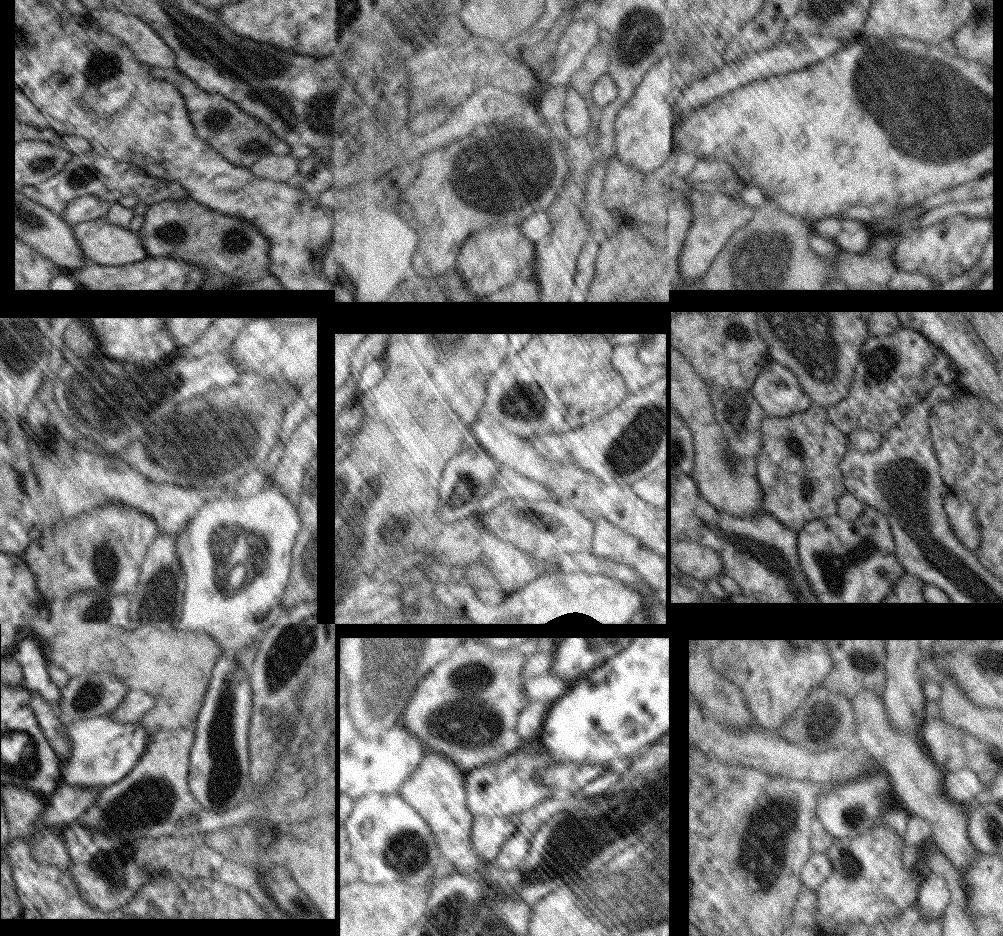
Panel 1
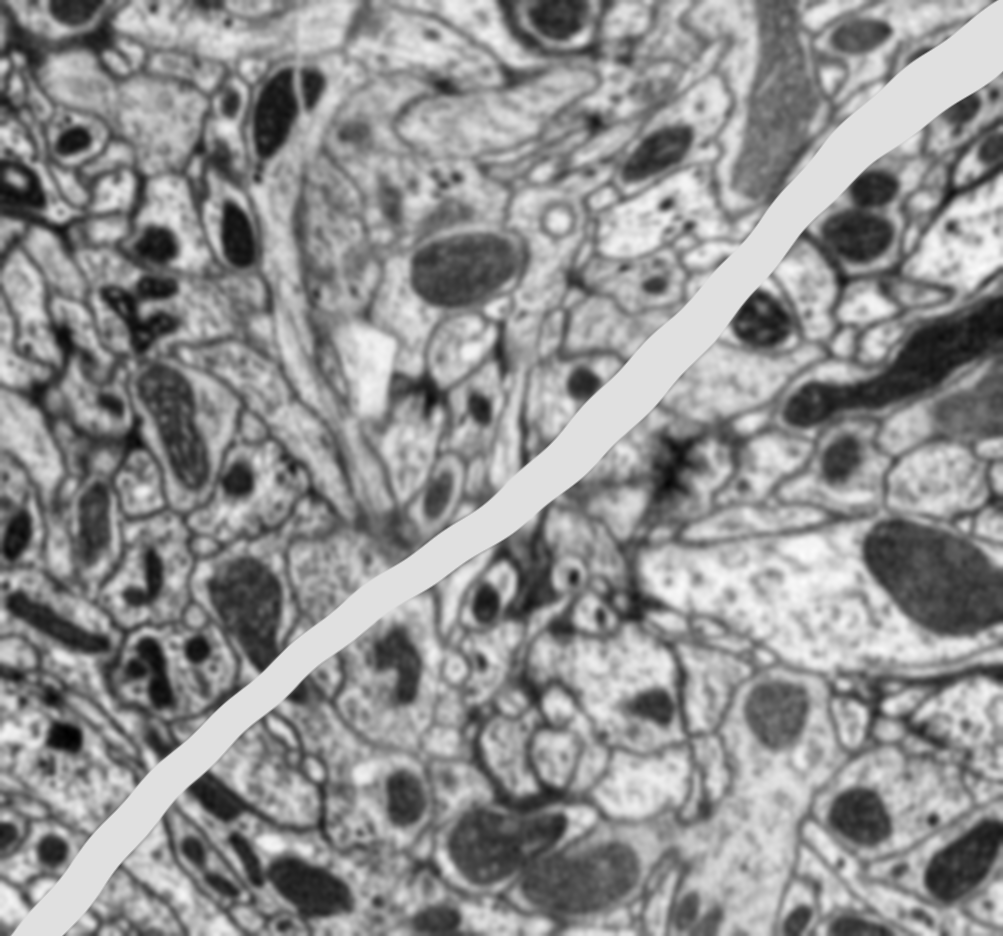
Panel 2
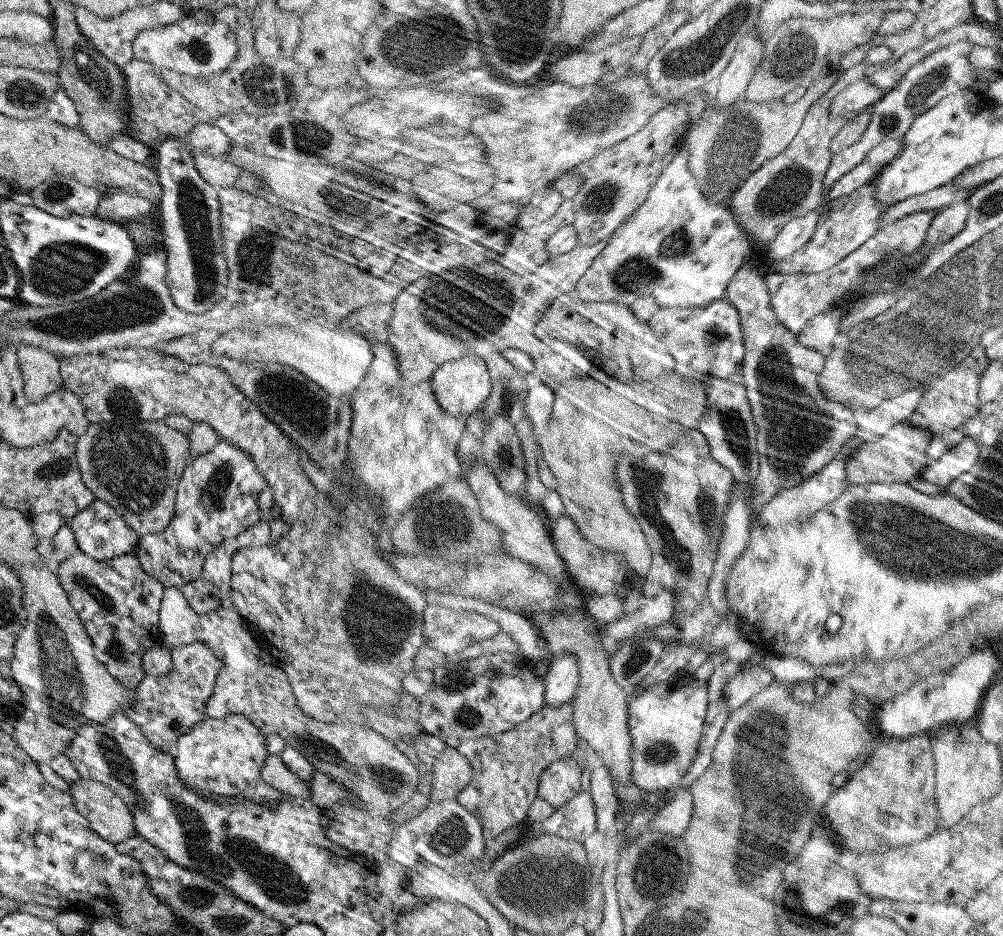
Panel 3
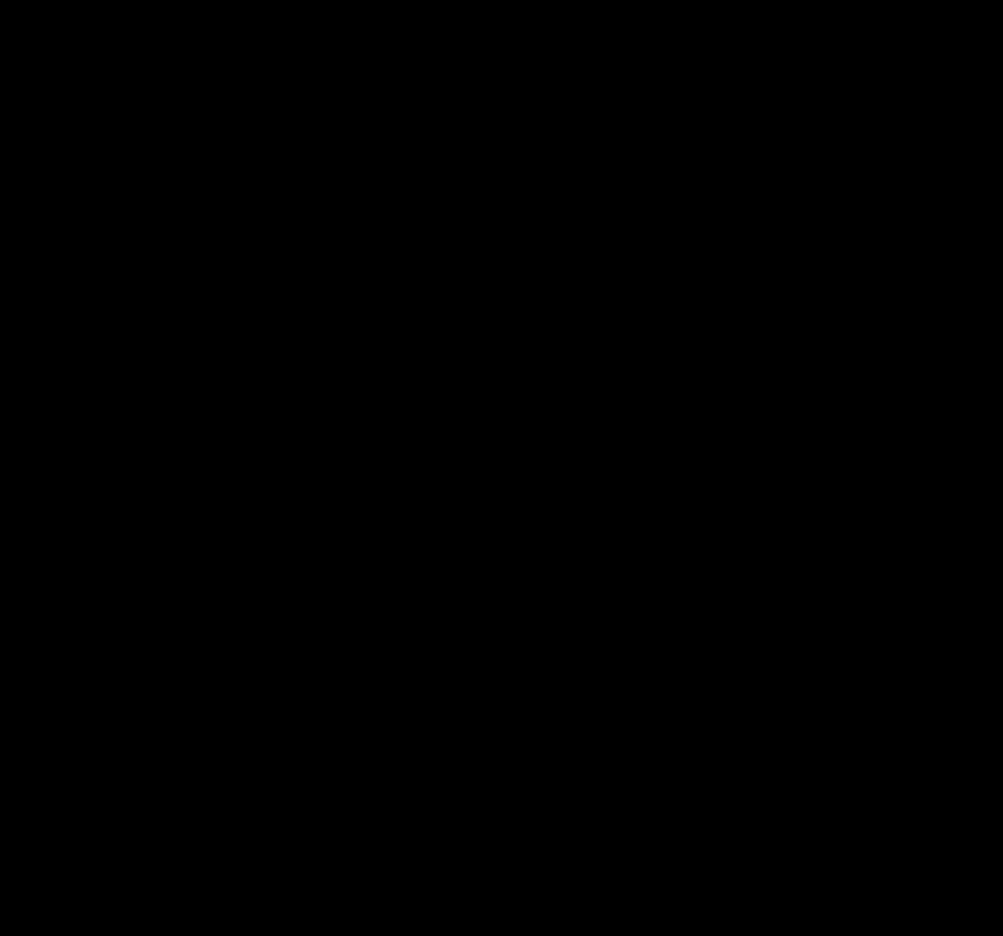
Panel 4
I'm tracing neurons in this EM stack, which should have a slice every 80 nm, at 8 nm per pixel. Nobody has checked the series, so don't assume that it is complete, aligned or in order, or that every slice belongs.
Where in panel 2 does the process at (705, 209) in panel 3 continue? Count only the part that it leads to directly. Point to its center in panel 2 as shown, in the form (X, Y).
(643, 223)

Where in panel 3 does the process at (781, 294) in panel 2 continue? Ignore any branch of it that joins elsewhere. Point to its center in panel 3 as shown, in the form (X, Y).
(707, 338)

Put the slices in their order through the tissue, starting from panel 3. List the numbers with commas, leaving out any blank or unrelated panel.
3, 1, 2

